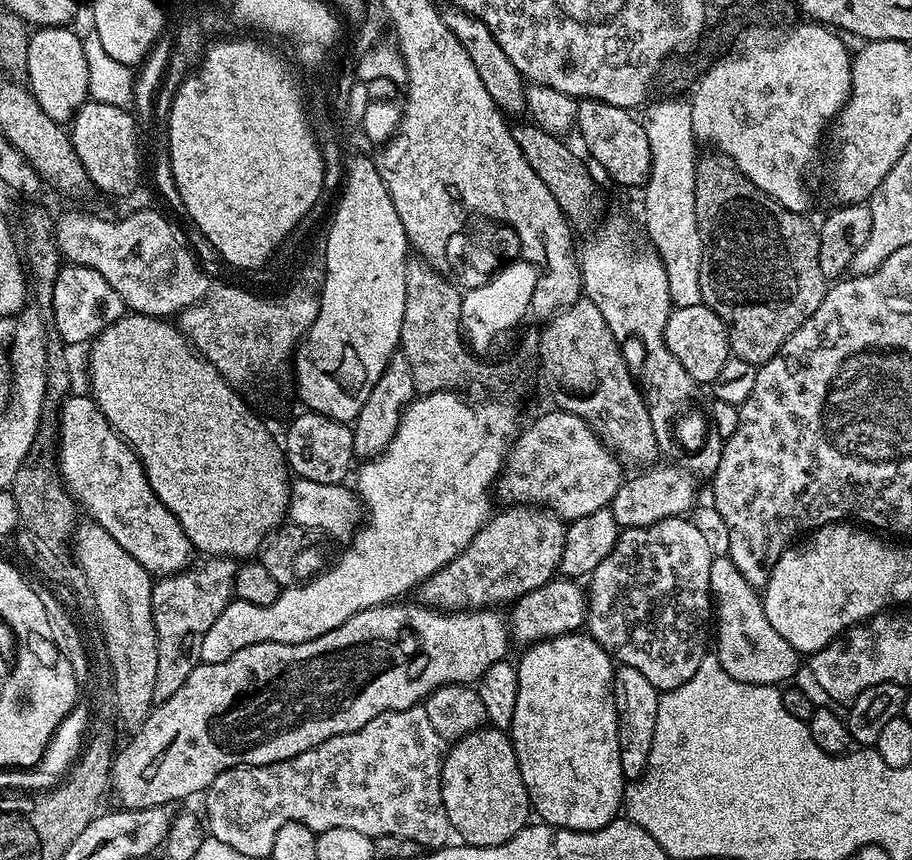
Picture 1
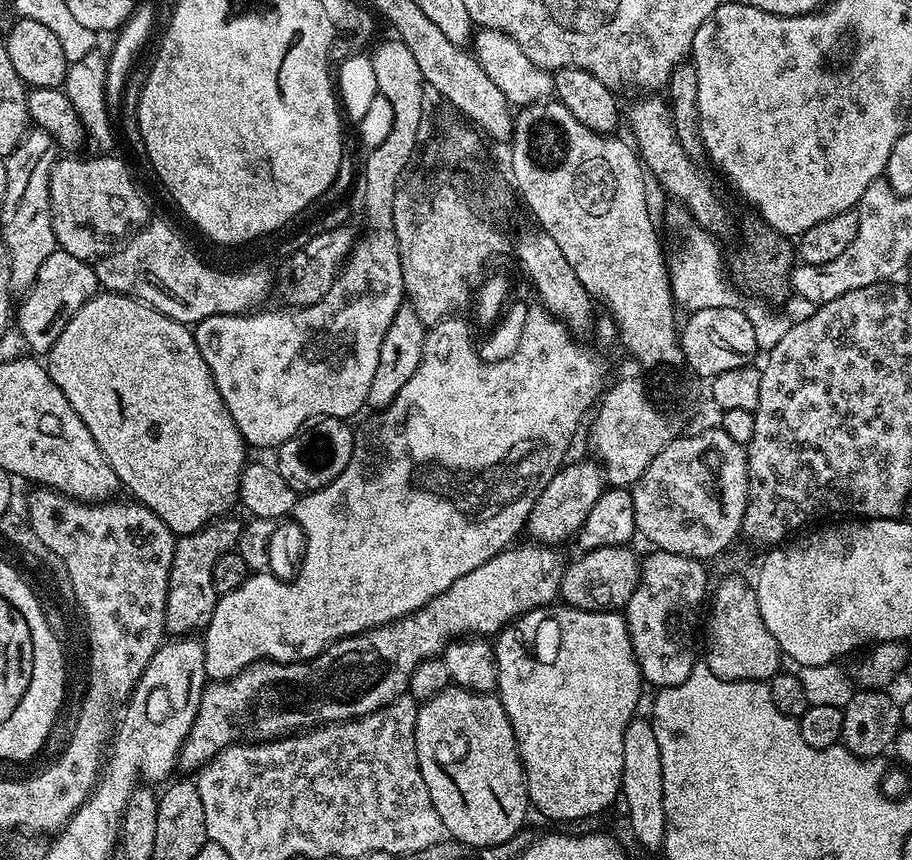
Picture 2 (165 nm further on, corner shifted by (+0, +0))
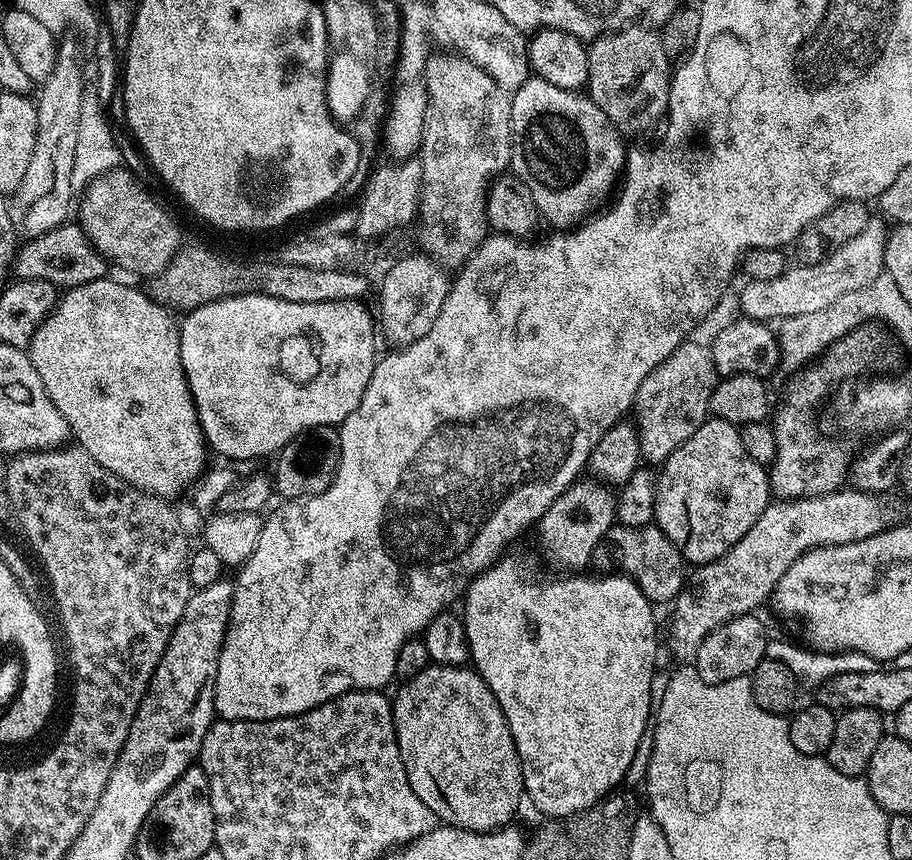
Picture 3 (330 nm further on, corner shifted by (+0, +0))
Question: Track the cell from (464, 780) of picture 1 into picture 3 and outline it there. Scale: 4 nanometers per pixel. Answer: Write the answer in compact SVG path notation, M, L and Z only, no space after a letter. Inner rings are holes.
M435 662L429 663L427 668L423 668L421 672L418 674L414 674L413 676L407 677L403 681L404 684L400 689L397 690L396 696L393 695L391 697L392 702L392 721L394 722L394 730L396 731L396 741L398 742L398 746L400 747L400 753L402 754L402 762L406 766L406 778L410 778L410 786L414 790L414 794L418 794L418 798L422 798L422 802L426 802L426 806L430 806L430 810L435 814L437 821L443 822L448 826L455 826L458 828L469 828L470 830L474 830L475 832L492 832L496 828L502 828L513 823L512 815L515 814L516 811L520 808L520 800L522 804L522 797L525 795L524 790L524 779L522 778L522 774L520 773L520 759L518 758L518 754L516 753L516 747L514 746L514 738L510 734L510 730L508 729L508 723L506 722L506 718L502 714L502 710L498 706L498 698L494 698L494 694L490 690L490 686L487 682L481 678L479 674L476 673L471 667L468 666L457 666L454 664L438 664Z

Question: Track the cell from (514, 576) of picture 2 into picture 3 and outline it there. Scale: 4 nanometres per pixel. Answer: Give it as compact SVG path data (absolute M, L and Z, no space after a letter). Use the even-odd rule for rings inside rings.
M577 479L542 514L535 525L534 533L540 539L540 548L544 556L556 568L564 568L565 573L576 574L587 569L592 555L606 530L616 523L616 492L609 485L595 479Z

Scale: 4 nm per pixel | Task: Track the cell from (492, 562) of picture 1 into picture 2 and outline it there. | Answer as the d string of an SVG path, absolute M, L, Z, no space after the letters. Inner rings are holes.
M595 459L576 460L565 463L559 472L550 478L550 486L542 490L538 502L534 502L534 510L530 510L526 532L533 541L549 546L561 546L568 539L575 537L580 531L582 522L586 522L586 514L590 514L594 502L603 494L606 487L604 470Z

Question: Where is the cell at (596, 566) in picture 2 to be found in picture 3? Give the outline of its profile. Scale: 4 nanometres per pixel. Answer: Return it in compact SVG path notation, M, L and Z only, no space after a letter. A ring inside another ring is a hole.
M655 523L646 526L626 526L625 524L613 524L610 530L606 530L600 545L594 550L591 567L596 570L615 570L617 573L629 576L631 580L646 594L646 598L653 605L671 605L676 596L684 588L686 579L686 561L680 552L662 534Z

